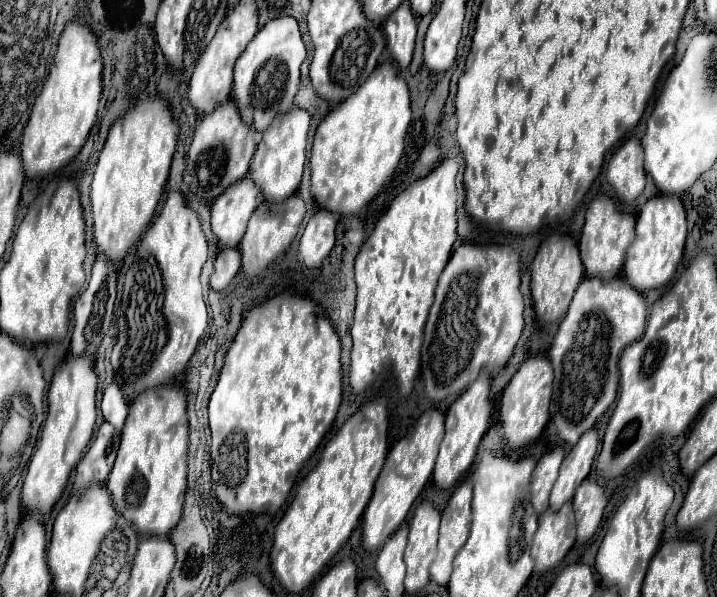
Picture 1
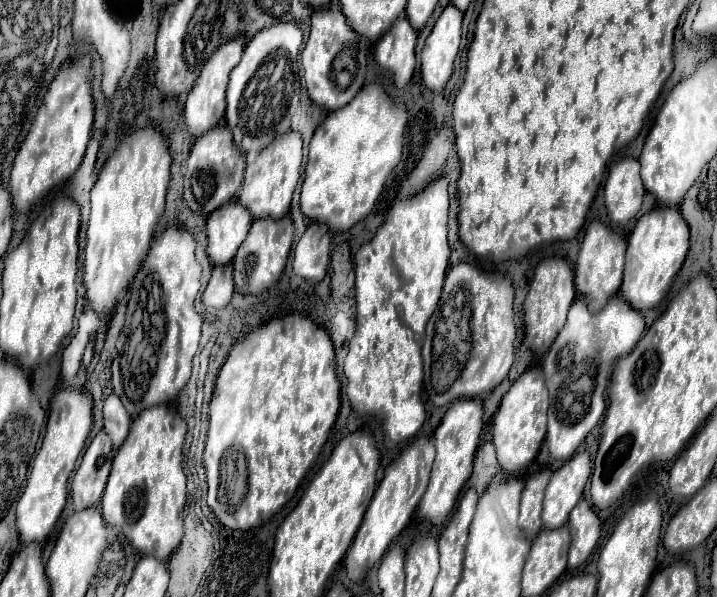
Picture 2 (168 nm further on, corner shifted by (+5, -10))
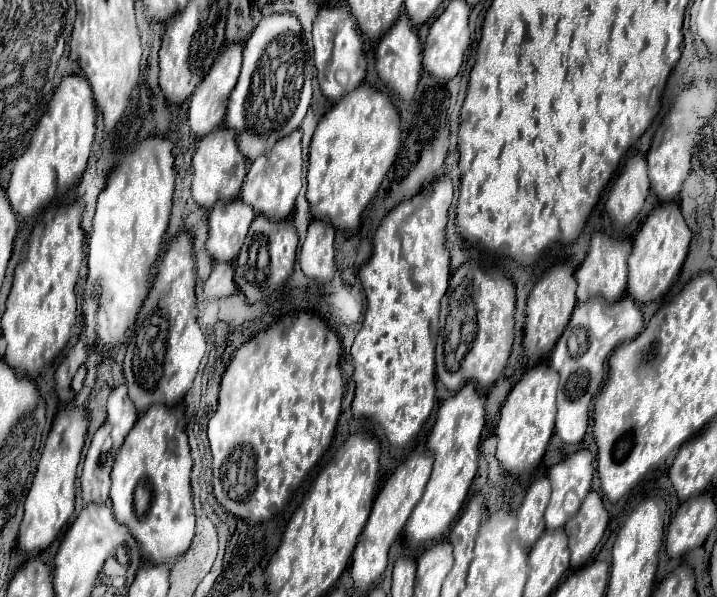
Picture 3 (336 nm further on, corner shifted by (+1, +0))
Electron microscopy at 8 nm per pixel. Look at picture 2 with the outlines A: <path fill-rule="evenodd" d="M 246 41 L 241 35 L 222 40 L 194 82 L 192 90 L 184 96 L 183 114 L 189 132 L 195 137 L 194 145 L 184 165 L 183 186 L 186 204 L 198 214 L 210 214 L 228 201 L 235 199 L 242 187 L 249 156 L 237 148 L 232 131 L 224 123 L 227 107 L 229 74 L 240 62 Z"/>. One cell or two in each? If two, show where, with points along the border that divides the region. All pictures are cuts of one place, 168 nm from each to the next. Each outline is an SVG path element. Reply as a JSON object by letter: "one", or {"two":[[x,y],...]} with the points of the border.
{"A":{"two":[[222,123],[214,125],[195,139]]}}

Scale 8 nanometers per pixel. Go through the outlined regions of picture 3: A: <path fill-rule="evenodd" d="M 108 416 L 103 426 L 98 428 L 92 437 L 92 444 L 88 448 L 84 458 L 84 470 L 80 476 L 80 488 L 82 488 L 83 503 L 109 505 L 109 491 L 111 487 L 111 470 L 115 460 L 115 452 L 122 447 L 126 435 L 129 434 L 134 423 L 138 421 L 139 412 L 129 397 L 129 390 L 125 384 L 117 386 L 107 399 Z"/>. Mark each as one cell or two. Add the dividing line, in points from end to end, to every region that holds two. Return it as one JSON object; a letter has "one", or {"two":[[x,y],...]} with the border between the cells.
{"A":{"two":[[105,423],[110,426],[110,437],[114,452]]}}

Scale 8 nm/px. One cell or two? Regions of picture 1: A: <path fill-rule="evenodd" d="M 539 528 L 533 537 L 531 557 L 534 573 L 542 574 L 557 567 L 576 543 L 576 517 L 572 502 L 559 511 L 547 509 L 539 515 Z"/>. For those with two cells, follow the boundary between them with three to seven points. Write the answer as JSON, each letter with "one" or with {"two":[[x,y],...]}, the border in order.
{"A":"one"}

